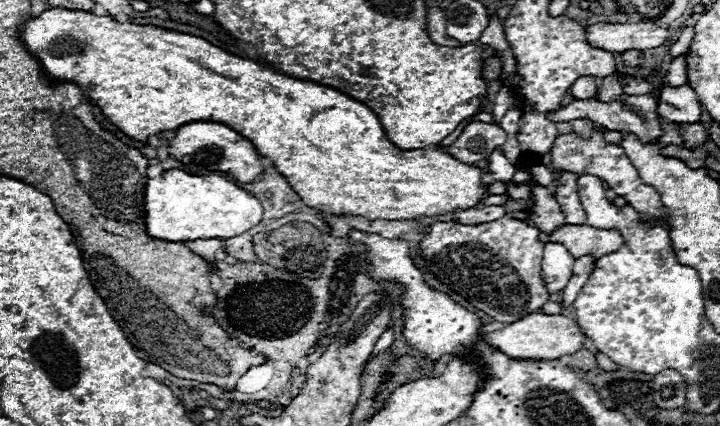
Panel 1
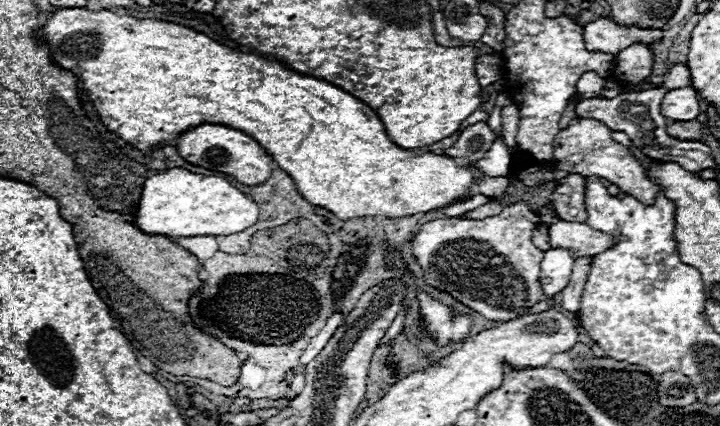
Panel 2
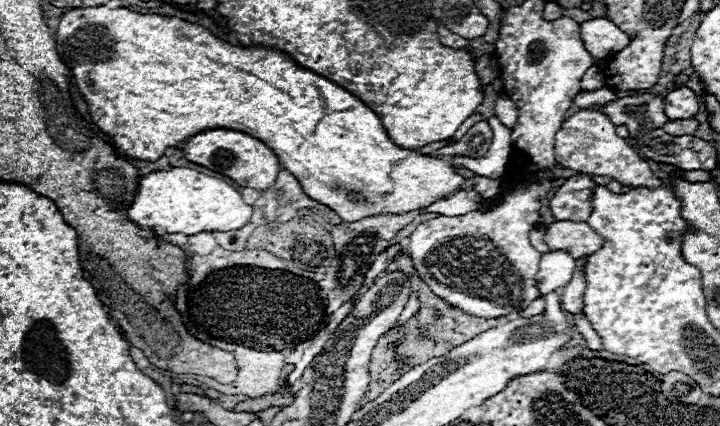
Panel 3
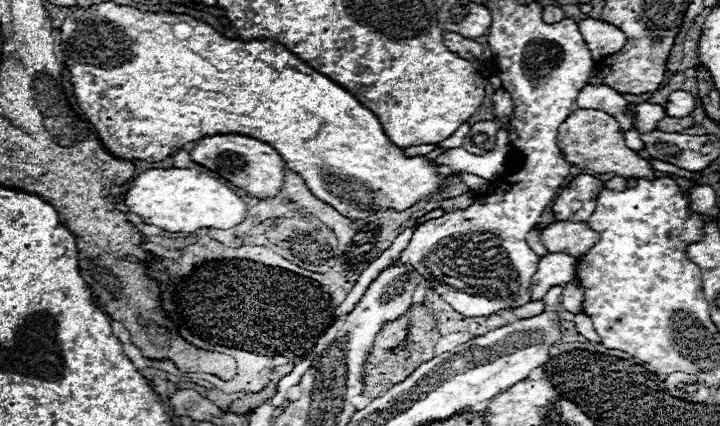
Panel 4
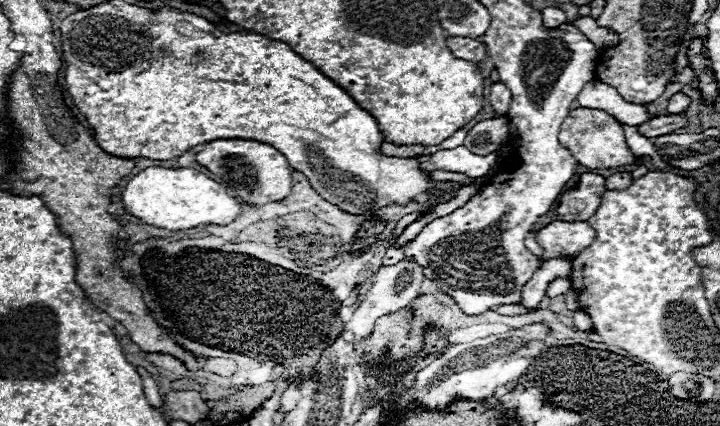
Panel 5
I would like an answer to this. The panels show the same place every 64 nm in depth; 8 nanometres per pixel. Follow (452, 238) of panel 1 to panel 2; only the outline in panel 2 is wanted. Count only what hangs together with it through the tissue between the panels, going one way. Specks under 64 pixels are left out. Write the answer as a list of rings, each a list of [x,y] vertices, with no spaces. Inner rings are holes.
[[[528,202],[508,204],[500,214],[484,220],[432,220],[414,234],[412,254],[432,288],[448,292],[488,320],[514,320],[528,314],[536,302],[546,300],[538,276],[544,252],[530,240],[538,222],[540,218]]]

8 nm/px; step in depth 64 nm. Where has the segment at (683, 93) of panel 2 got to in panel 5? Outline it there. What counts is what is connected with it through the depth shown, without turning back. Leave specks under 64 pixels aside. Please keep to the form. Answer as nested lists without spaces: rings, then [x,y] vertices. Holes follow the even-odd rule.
[[[678,92],[678,94],[674,94],[674,96],[670,98],[670,102],[668,102],[668,112],[670,112],[670,114],[680,114],[680,112],[684,112],[688,106],[690,106],[690,98],[688,98],[686,94]]]

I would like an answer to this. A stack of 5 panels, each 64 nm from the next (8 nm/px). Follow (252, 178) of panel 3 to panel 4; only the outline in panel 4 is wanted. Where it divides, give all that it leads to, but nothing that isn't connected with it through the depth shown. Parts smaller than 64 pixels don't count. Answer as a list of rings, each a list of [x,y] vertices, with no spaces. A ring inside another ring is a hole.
[[[216,134],[210,138],[202,138],[190,150],[190,156],[200,166],[222,174],[232,186],[246,190],[248,196],[256,196],[258,200],[276,196],[284,186],[284,174],[288,170],[282,156],[272,146],[240,134]]]

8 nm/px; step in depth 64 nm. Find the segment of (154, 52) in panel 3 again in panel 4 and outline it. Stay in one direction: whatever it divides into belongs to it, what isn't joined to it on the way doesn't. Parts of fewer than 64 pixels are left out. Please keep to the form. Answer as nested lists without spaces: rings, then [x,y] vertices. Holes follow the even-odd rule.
[[[102,2],[102,4],[90,6],[90,8],[80,8],[64,18],[64,22],[62,22],[62,54],[66,58],[70,82],[74,84],[74,96],[78,100],[78,106],[84,110],[86,118],[98,130],[98,138],[104,144],[104,148],[108,148],[108,152],[118,156],[118,158],[124,158],[124,160],[140,158],[140,160],[148,160],[148,162],[160,162],[160,160],[166,160],[172,154],[172,150],[182,150],[186,144],[196,142],[204,136],[244,134],[244,136],[256,138],[256,140],[266,142],[272,148],[276,148],[278,154],[288,164],[288,168],[304,178],[306,186],[312,190],[312,194],[316,198],[320,198],[322,202],[330,202],[330,206],[334,206],[336,210],[340,210],[340,214],[344,214],[352,220],[368,218],[370,212],[378,212],[378,210],[386,210],[386,208],[406,210],[406,208],[414,206],[422,196],[428,196],[434,190],[438,190],[442,184],[442,178],[440,178],[442,174],[440,174],[438,166],[432,166],[432,162],[424,160],[422,156],[414,156],[414,158],[404,156],[404,152],[388,140],[378,118],[368,108],[364,108],[348,90],[344,90],[342,86],[338,86],[336,82],[332,82],[324,74],[310,68],[306,62],[302,62],[296,54],[292,54],[288,48],[284,48],[278,42],[272,42],[272,40],[248,40],[248,42],[244,42],[240,38],[224,38],[210,24],[200,22],[188,14],[176,14],[176,12],[152,14],[152,12],[136,10],[132,6],[120,6],[116,2]],[[180,22],[190,26],[188,38],[186,36],[178,38],[176,32],[180,28],[178,26]]]

